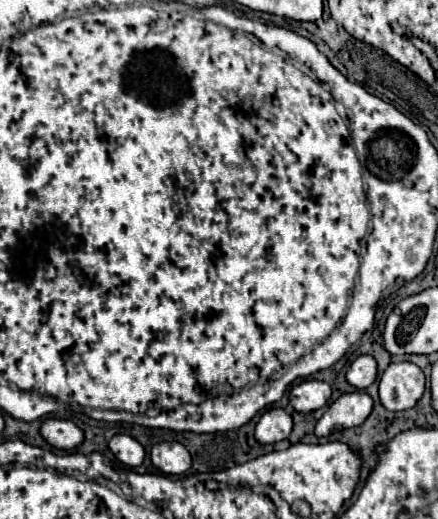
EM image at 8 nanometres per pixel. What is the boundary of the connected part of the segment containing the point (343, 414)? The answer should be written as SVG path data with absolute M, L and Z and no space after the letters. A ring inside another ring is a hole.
M363 391L343 393L317 421L315 435L327 437L335 427L341 427L341 429L357 427L367 419L371 409L373 409L373 399L367 393Z

